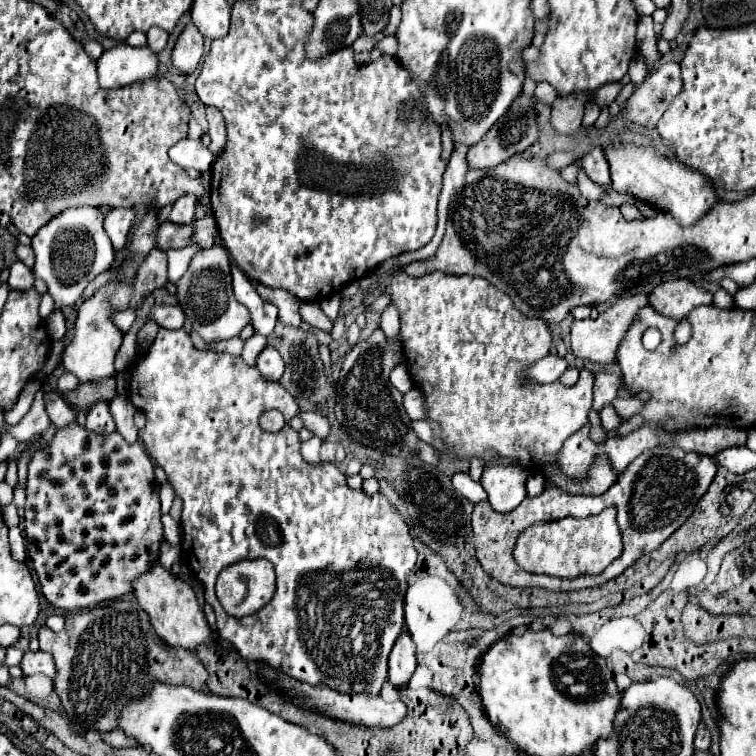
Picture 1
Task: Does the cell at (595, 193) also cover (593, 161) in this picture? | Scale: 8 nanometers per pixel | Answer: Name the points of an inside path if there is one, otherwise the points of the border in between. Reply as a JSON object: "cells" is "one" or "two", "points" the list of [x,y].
{"cells":"two","points":[[580,166],[587,172],[589,179],[592,179],[597,185],[601,185],[601,187],[606,189]]}

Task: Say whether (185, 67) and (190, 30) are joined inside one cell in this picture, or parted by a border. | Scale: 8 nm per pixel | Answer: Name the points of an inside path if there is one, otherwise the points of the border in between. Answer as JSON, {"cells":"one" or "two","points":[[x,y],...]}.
{"cells":"one","points":[[188,49]]}

